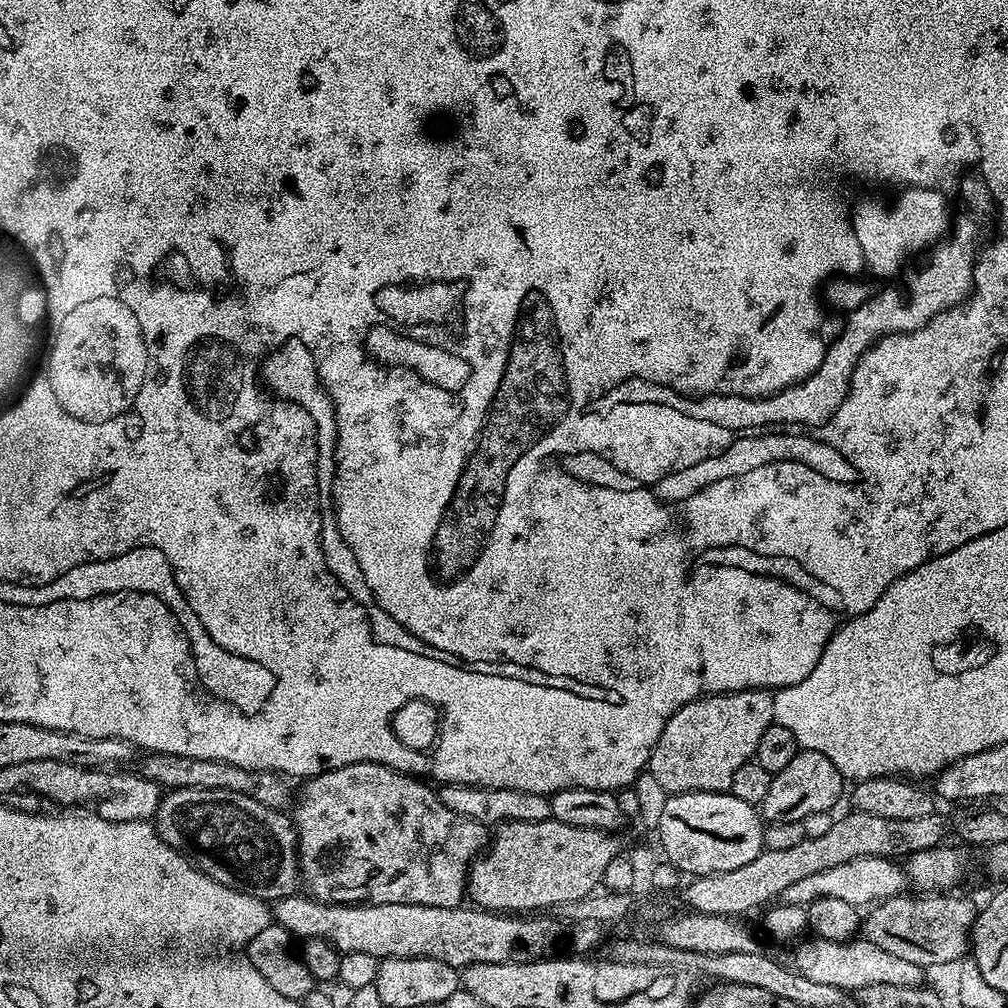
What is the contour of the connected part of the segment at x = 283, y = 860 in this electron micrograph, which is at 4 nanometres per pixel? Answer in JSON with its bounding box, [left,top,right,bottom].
[154,788,302,902]

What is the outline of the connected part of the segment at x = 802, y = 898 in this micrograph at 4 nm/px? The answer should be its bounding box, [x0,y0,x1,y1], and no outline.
[782,856,905,906]

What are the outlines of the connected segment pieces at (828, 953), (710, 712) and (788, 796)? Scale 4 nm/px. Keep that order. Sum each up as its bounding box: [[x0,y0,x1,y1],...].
[[791,938,921,994],[646,688,774,794],[758,751,846,824]]

